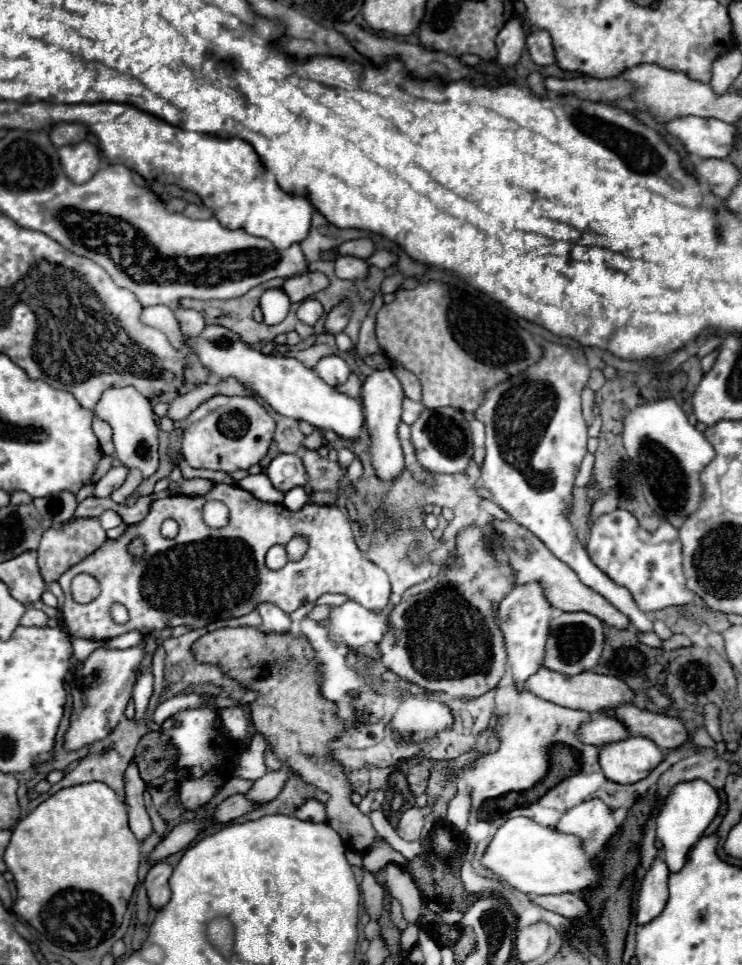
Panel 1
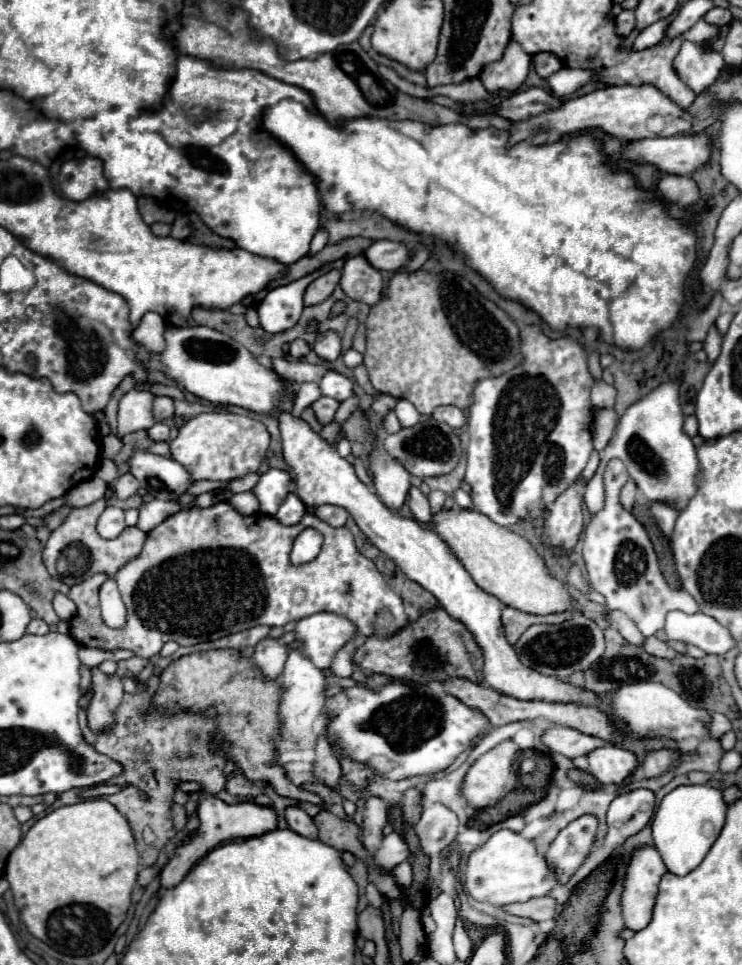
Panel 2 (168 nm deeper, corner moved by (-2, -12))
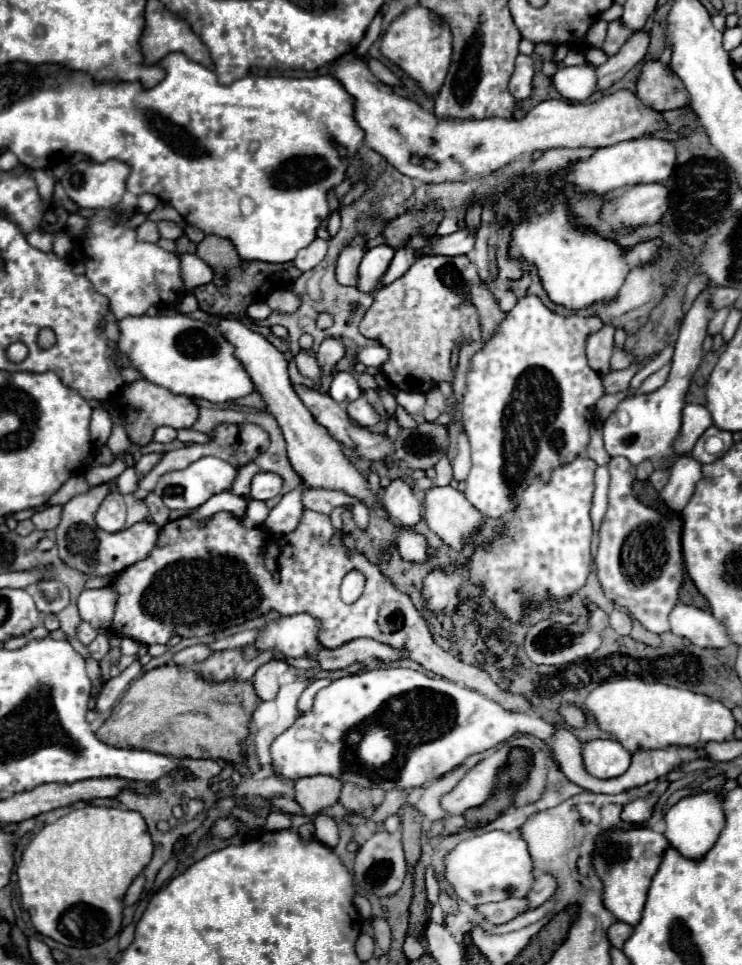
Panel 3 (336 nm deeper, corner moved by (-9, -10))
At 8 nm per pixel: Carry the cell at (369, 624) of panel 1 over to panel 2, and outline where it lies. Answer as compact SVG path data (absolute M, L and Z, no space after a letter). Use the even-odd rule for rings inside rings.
M319 612L299 620L295 632L301 650L321 670L329 670L335 654L357 636L353 622L333 612Z

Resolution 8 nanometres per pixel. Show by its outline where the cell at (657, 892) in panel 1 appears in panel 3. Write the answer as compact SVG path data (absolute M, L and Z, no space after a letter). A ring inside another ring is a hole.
M608 828L596 836L596 848L592 852L594 872L602 880L604 886L604 906L622 922L636 926L642 918L648 886L652 882L652 876L656 874L662 854L668 848L668 840L654 832L652 828Z

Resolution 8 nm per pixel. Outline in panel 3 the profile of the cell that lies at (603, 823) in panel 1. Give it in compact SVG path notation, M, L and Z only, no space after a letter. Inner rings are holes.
M542 874L534 880L530 892L526 894L526 900L528 900L528 910L534 910L538 908L540 904L544 904L546 900L552 898L556 890L556 878L550 876L550 874Z

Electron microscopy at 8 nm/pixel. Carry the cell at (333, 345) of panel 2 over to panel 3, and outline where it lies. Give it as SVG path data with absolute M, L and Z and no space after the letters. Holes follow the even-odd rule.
M336 338L324 340L320 344L318 356L316 356L316 360L318 360L320 368L322 368L322 376L330 376L332 370L334 370L334 366L336 366L336 362L340 358L344 358L344 354L346 354L346 350L344 350L344 346L342 346L340 340L336 340Z

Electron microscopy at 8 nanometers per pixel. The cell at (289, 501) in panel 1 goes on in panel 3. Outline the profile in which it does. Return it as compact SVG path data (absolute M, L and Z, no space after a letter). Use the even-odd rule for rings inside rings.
M296 488L296 490L288 492L276 508L270 510L268 518L262 522L262 528L270 534L276 534L276 536L278 534L280 536L290 534L298 526L302 510L304 510L304 506L302 506L302 488Z

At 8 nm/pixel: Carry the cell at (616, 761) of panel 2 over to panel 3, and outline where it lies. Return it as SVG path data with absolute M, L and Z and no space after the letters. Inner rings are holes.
M590 740L582 746L582 760L594 778L618 778L630 766L630 754L616 740Z

